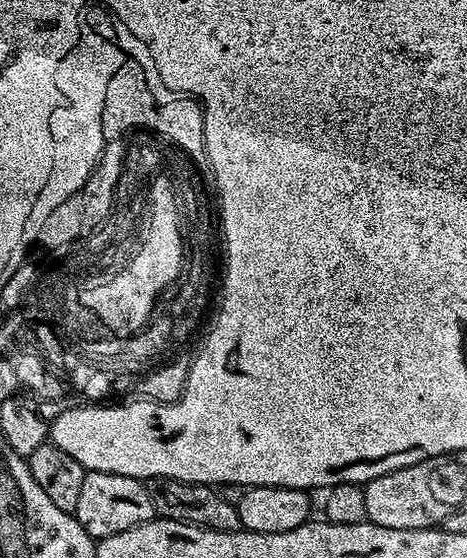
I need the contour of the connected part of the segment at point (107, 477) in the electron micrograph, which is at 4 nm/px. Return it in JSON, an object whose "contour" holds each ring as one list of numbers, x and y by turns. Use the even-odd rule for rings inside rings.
{"contour":[[89,471,83,479,79,507,75,516,77,522,87,531,87,535,94,539,119,535,119,531,127,531,139,523,153,520,155,516,153,495,150,486,140,477]]}

